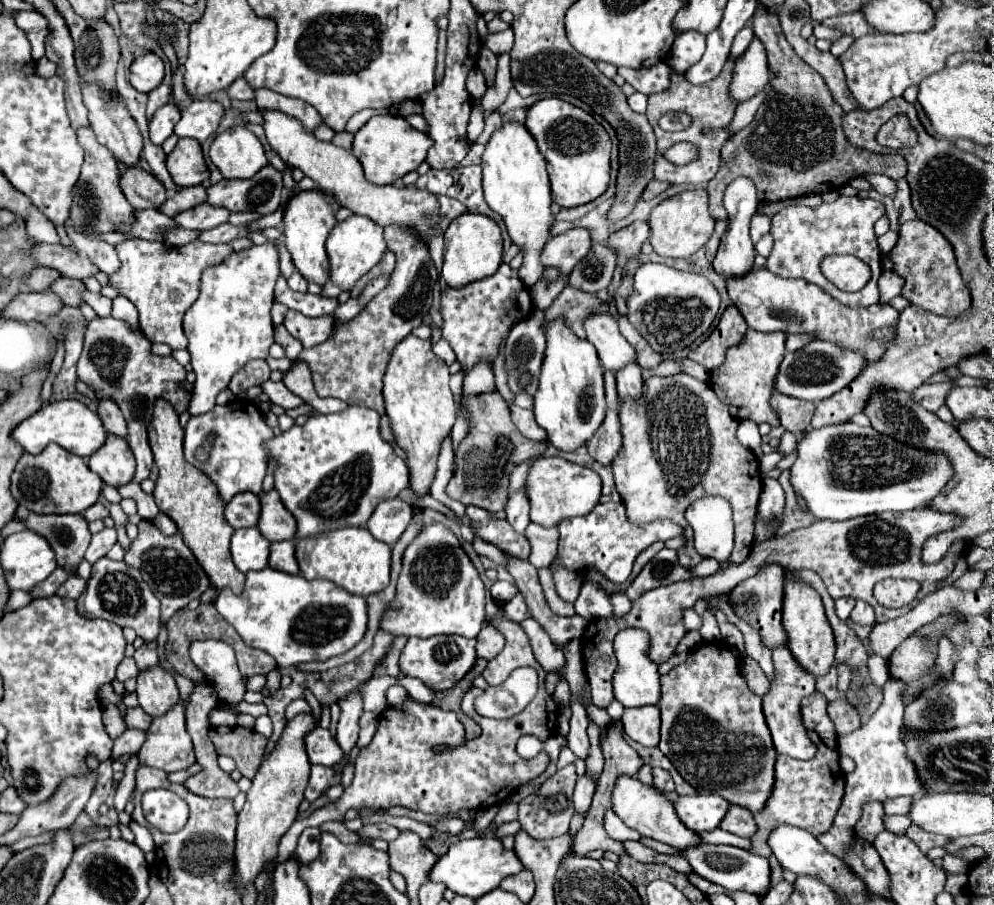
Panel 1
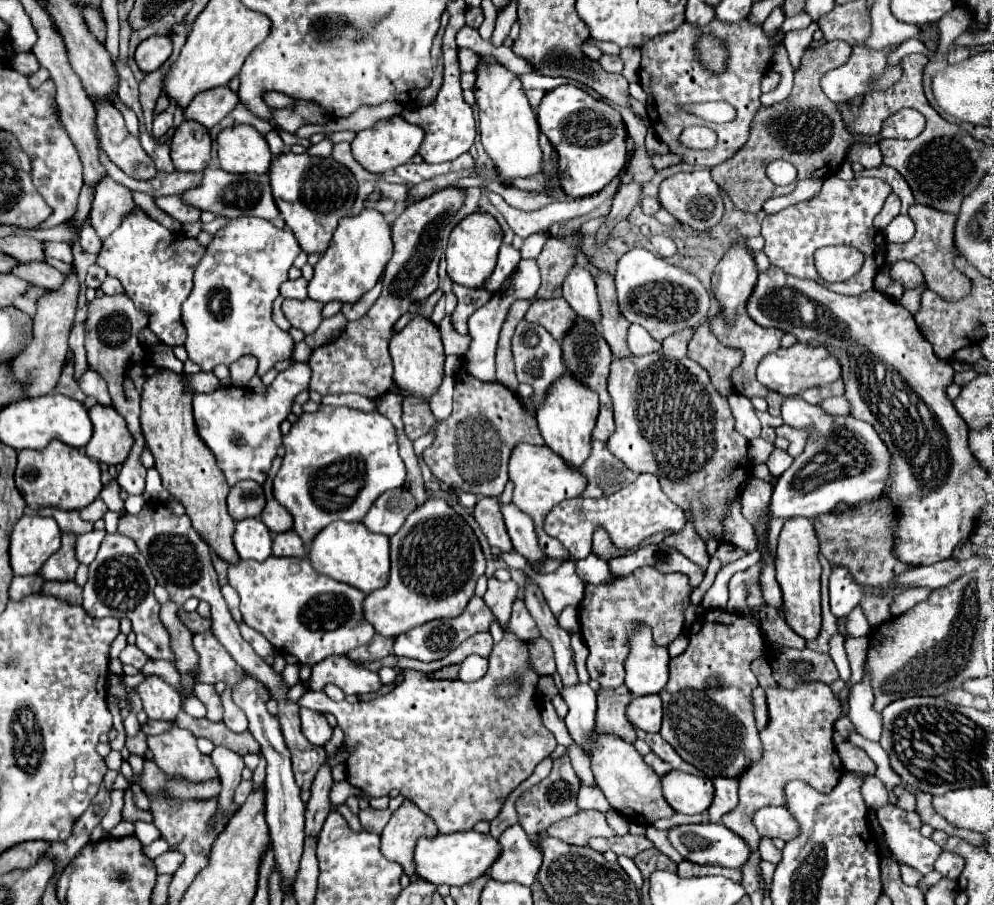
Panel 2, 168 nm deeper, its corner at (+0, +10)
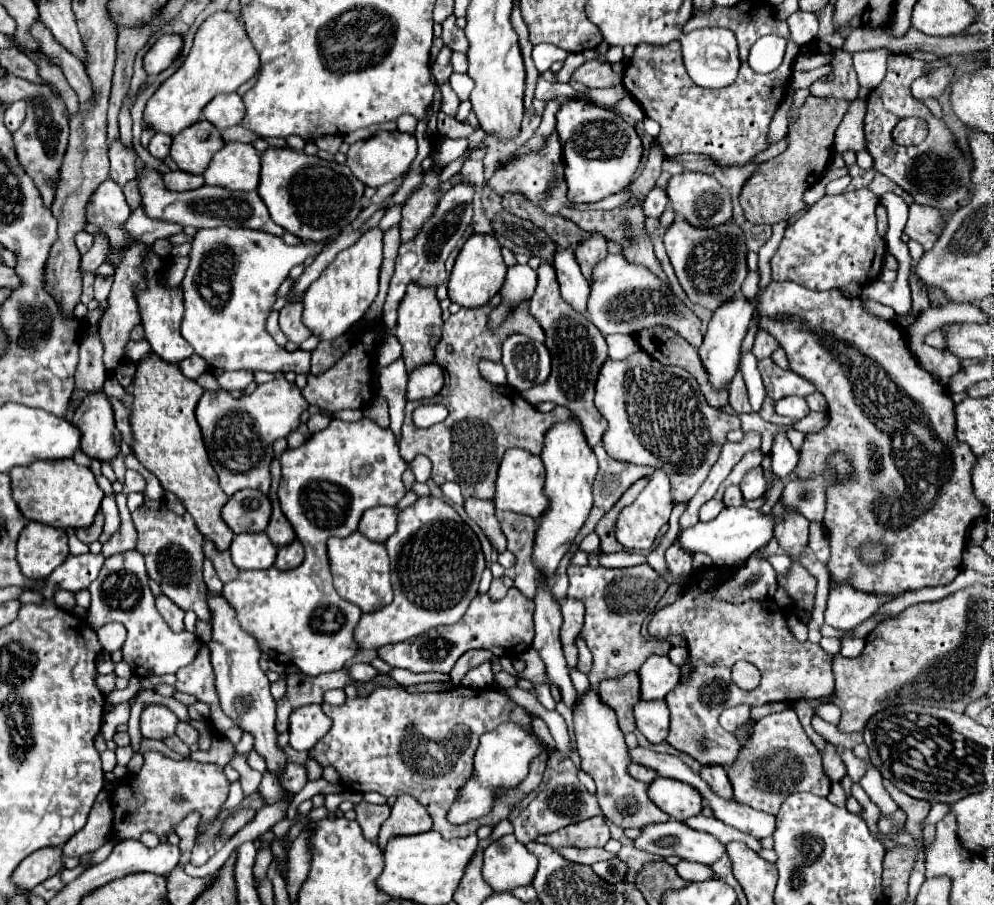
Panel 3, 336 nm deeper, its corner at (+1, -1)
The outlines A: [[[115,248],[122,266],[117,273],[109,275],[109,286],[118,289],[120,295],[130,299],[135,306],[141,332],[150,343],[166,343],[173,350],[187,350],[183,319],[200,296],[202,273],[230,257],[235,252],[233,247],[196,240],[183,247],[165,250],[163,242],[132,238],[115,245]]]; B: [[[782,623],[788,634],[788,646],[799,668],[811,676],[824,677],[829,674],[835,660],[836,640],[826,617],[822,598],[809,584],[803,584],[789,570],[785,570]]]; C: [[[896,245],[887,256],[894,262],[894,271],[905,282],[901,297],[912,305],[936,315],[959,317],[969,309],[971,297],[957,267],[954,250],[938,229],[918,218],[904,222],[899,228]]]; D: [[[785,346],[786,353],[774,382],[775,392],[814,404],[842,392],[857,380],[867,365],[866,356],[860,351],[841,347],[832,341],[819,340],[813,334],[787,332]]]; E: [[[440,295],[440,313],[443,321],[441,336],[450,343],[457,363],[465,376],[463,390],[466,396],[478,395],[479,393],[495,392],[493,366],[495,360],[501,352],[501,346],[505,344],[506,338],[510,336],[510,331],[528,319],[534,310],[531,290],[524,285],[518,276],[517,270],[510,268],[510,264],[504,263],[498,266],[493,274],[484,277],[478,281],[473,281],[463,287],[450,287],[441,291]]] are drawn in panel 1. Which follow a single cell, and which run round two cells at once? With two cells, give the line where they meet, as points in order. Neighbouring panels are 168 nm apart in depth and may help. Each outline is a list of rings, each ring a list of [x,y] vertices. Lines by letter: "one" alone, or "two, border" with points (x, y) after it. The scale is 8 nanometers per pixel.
A: one
B: one
C: one
D: two, border (817, 339), (796, 350), (786, 352)
E: two, border (492, 366), (481, 362), (464, 375)

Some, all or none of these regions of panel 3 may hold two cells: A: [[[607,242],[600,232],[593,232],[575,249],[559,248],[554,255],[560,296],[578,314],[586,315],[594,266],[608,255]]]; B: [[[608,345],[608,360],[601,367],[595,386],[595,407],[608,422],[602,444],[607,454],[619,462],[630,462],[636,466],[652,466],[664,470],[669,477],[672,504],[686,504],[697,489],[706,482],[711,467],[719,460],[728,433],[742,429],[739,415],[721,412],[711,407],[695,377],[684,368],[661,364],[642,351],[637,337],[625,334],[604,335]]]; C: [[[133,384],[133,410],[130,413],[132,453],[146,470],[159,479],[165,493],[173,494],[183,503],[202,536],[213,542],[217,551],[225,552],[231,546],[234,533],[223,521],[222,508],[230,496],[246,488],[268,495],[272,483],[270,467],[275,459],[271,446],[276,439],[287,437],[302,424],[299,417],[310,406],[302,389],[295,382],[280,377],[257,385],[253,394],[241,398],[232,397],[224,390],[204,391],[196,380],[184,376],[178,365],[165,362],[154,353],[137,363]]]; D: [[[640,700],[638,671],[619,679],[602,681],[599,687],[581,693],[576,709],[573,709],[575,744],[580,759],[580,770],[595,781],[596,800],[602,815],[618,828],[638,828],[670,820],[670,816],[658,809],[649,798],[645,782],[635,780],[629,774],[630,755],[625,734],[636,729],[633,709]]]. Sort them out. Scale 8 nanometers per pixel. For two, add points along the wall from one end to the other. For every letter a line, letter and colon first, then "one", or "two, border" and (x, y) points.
A: two, border (574, 249), (574, 258), (580, 272), (591, 285)
B: two, border (641, 351), (636, 351), (623, 359), (608, 359)
C: two, border (204, 391), (196, 403), (195, 419), (209, 463), (214, 469), (222, 491), (228, 497)
D: two, border (596, 687), (598, 697), (614, 712), (618, 728), (624, 734)

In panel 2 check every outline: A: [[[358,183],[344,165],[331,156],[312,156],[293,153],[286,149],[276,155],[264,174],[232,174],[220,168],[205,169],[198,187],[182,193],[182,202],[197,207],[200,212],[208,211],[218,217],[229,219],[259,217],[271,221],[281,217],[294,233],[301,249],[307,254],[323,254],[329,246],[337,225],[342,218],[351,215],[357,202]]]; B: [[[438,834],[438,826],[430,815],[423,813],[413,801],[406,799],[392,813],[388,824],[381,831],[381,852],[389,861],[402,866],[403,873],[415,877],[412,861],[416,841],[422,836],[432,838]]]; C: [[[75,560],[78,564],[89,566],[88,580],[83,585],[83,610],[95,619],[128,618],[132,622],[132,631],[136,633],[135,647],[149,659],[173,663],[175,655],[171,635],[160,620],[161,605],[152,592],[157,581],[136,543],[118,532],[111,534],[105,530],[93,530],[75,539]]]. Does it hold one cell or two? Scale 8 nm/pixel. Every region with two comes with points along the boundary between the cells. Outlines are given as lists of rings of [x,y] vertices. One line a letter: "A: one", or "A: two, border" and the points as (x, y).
A: two, border (268, 172), (271, 195), (280, 216)
B: one
C: two, border (107, 533), (99, 544), (98, 550), (89, 566)

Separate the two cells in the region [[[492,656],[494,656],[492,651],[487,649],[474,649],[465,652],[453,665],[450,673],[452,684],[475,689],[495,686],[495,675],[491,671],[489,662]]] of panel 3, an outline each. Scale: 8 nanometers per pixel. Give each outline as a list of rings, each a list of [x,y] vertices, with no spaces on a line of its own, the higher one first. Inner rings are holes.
[[[487,649],[468,650],[461,655],[457,663],[453,665],[450,676],[454,686],[460,686],[460,680],[465,676],[465,673],[480,666],[484,662],[488,662],[494,656],[492,651]]]
[[[484,662],[465,673],[465,676],[460,680],[460,685],[475,689],[495,686],[495,675],[491,670],[491,663]]]

